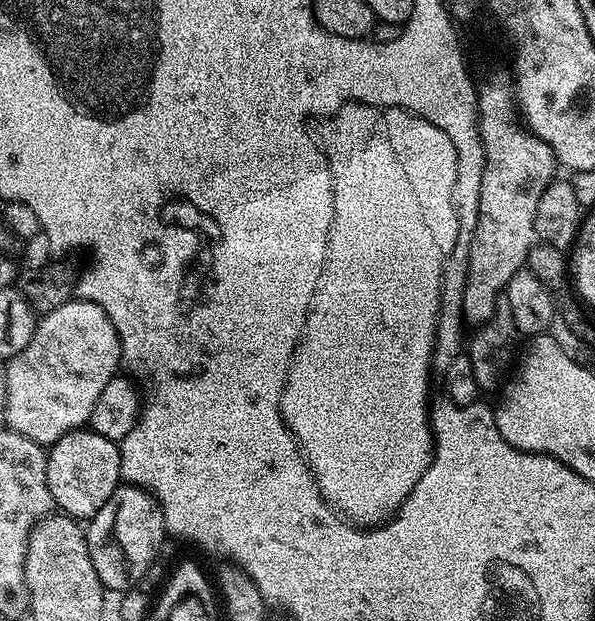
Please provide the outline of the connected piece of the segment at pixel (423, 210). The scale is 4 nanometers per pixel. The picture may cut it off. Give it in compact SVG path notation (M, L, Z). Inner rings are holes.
M384 107L378 110L378 123L382 123L382 135L386 141L398 139L398 143L406 141L408 145L418 143L418 199L416 199L416 215L418 223L426 227L426 235L430 235L430 243L434 243L434 251L438 251L438 272L444 273L444 265L452 253L458 240L458 209L454 206L454 186L456 185L456 145L448 141L448 133L444 129L436 129L419 115L404 111L401 107Z

